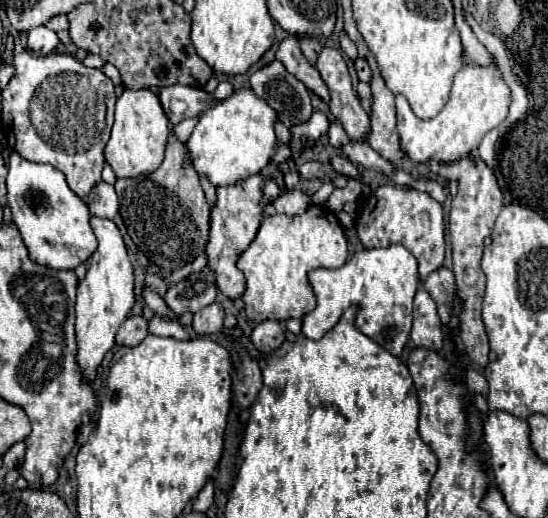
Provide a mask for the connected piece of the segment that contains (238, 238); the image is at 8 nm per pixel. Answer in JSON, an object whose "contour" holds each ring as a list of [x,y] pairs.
{"contour":[[[252,174],[250,178],[244,178],[236,182],[234,186],[216,188],[216,204],[210,210],[210,236],[208,236],[208,244],[204,252],[208,256],[208,268],[214,272],[218,290],[230,300],[238,300],[246,286],[244,274],[236,268],[236,260],[256,238],[258,228],[264,220],[264,208],[282,194],[284,194],[284,188],[272,178],[262,174]]]}

